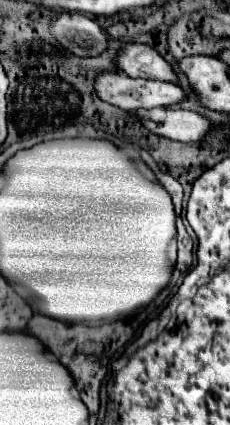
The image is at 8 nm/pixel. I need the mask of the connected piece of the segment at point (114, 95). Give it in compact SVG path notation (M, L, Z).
M102 71L102 73L96 75L94 91L104 103L110 103L110 105L114 105L122 111L134 111L134 109L140 109L140 107L154 109L154 107L164 107L164 105L172 105L172 103L178 103L178 101L186 99L186 93L180 87L176 87L174 83L132 79L124 73L108 73L108 71Z

